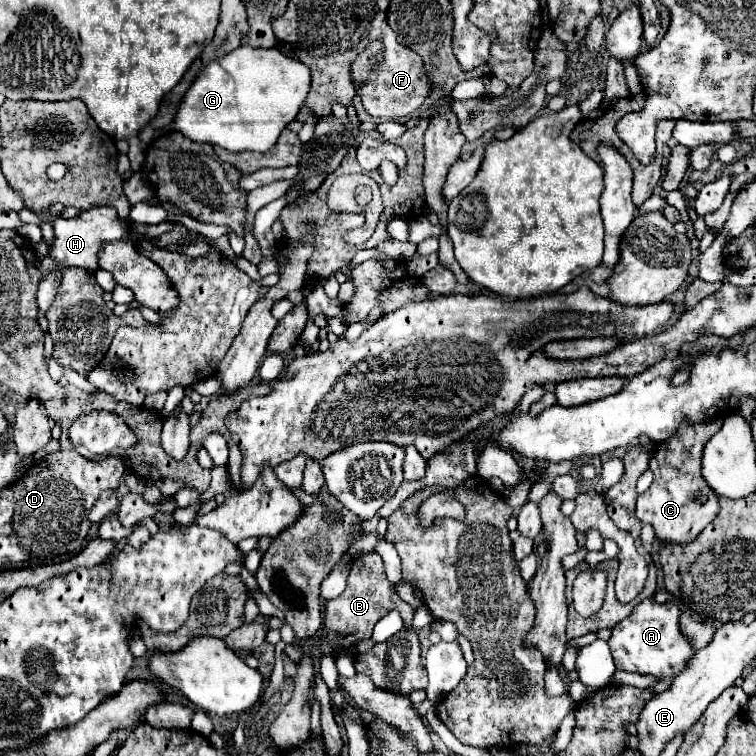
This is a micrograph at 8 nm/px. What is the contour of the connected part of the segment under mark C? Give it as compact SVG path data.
M721 419L693 423L681 421L679 429L667 439L657 443L651 457L651 471L655 475L649 491L637 499L637 519L655 529L655 537L663 543L693 543L699 533L719 515L719 501L715 491L701 475L701 457L707 439L721 429Z

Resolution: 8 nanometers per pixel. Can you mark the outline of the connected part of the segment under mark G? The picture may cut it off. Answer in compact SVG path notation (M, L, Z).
M241 45L229 55L209 63L201 69L189 91L185 93L181 107L175 115L175 129L191 137L199 143L219 145L227 151L269 151L275 147L281 131L297 117L301 105L305 103L311 91L311 69L297 61L295 57L287 57L279 47L271 49L251 49L249 45Z

